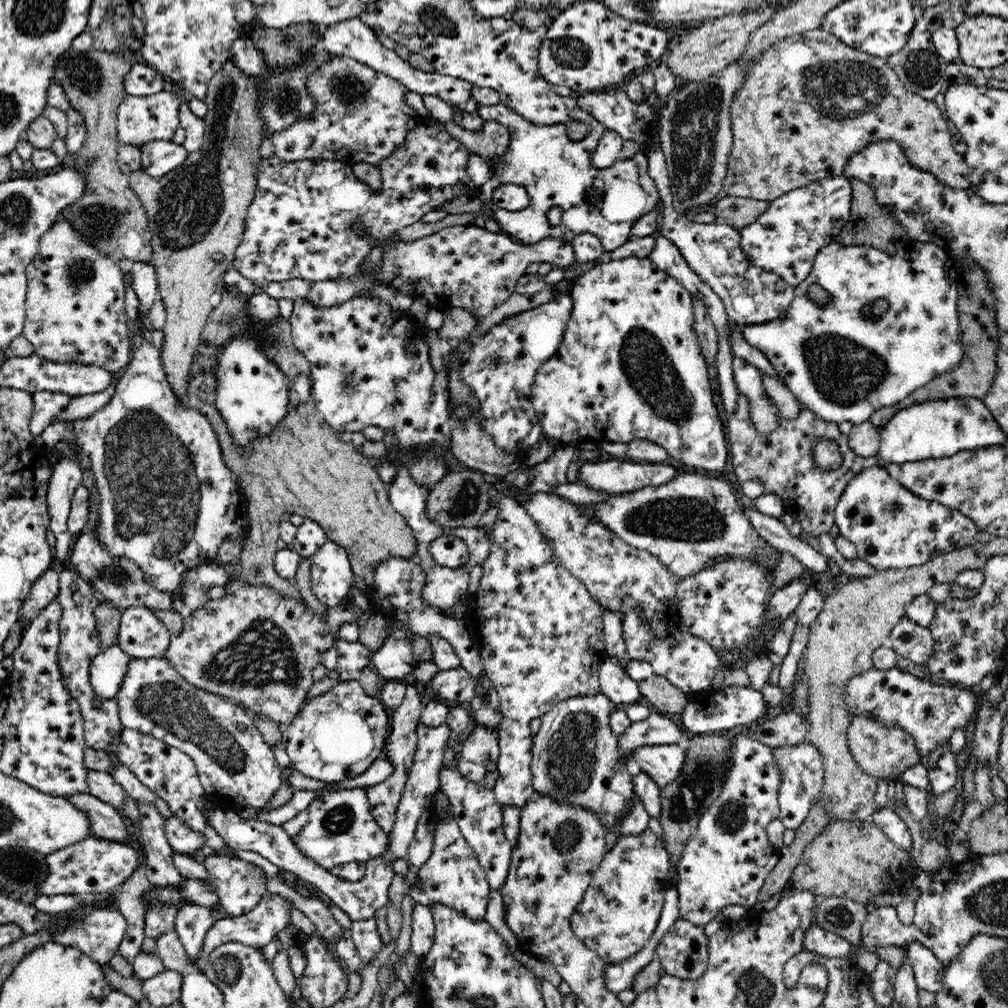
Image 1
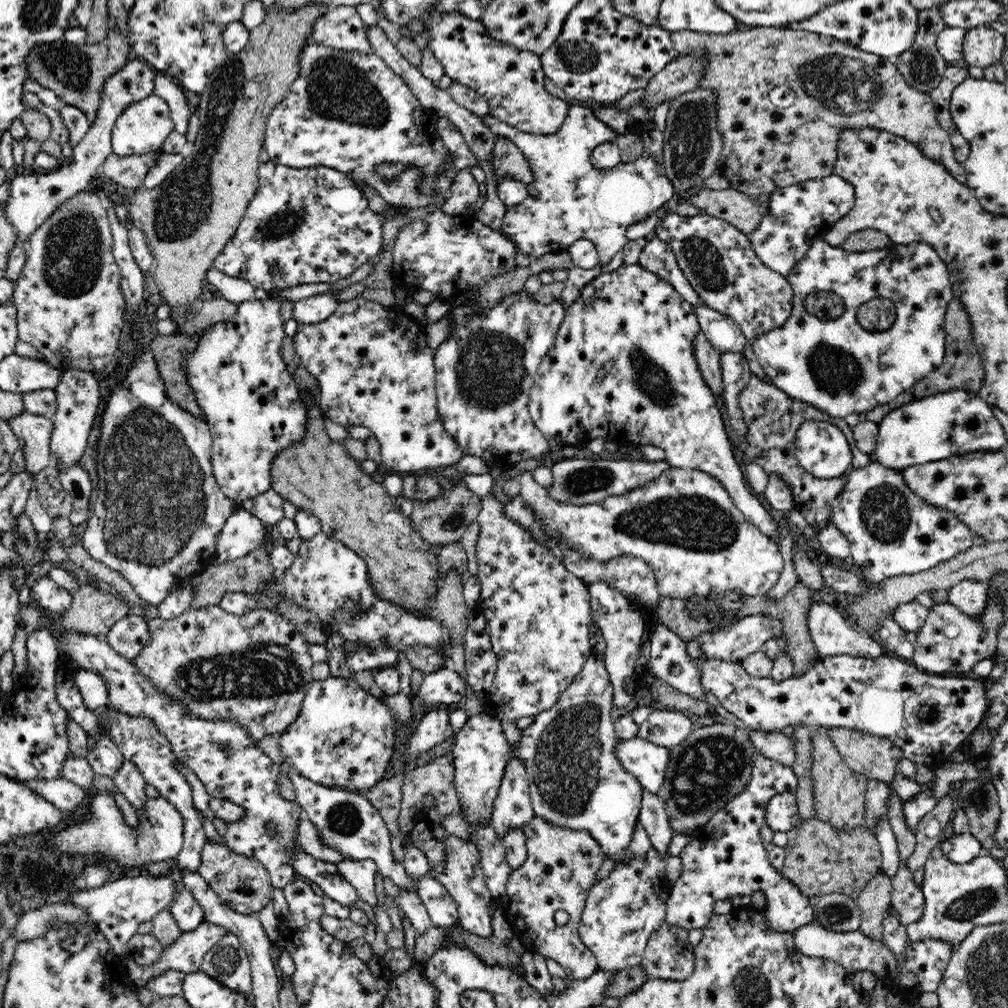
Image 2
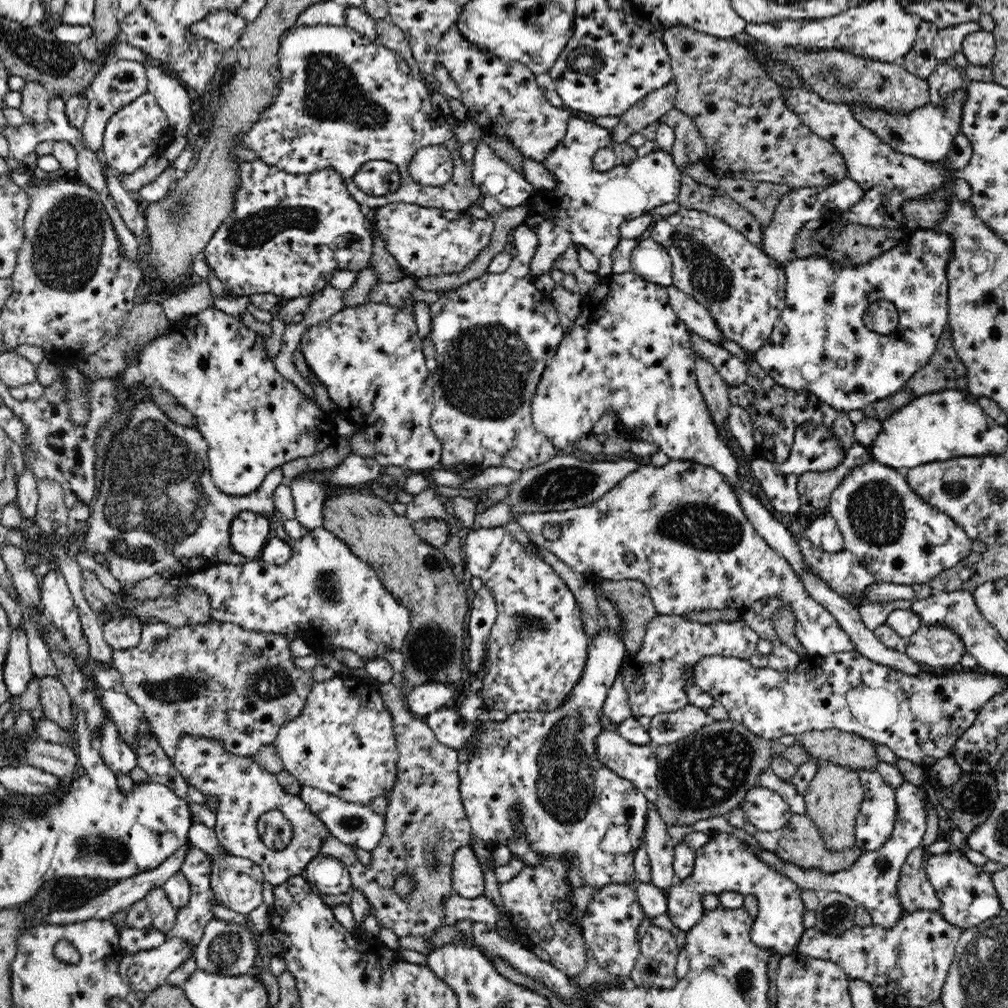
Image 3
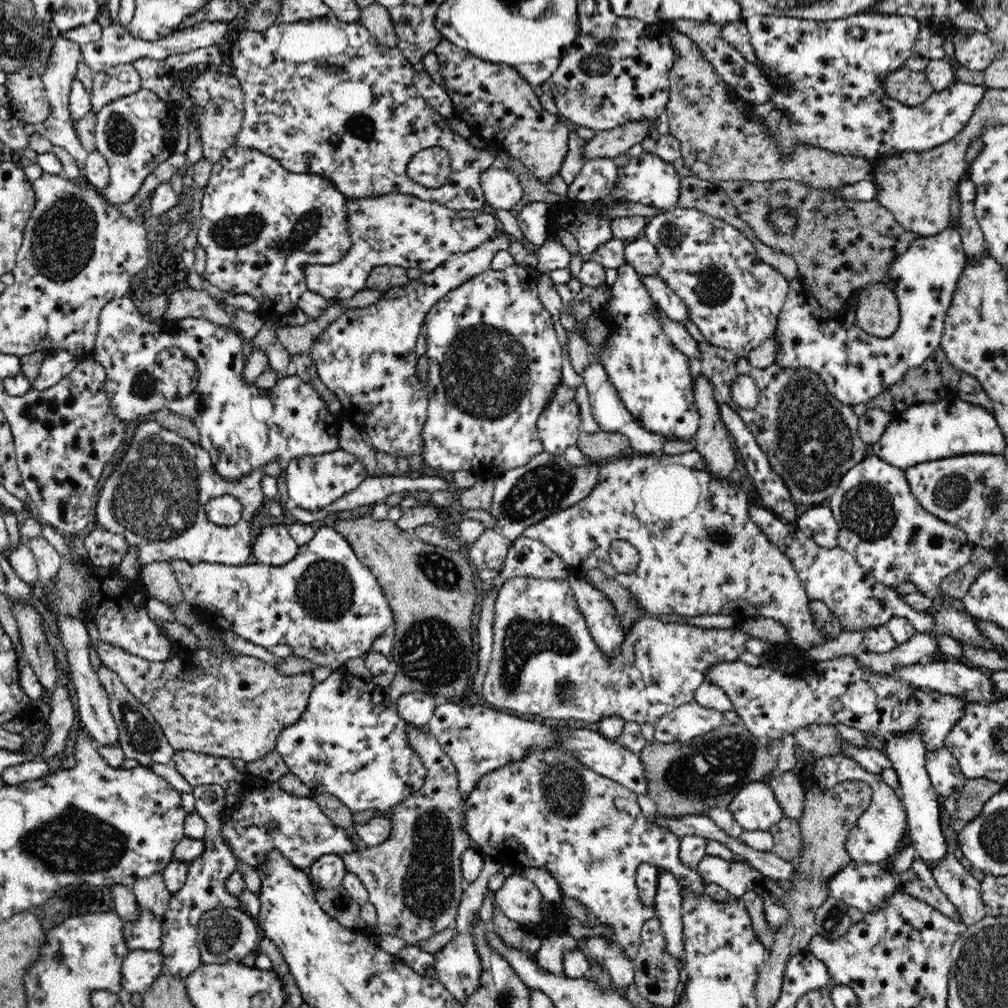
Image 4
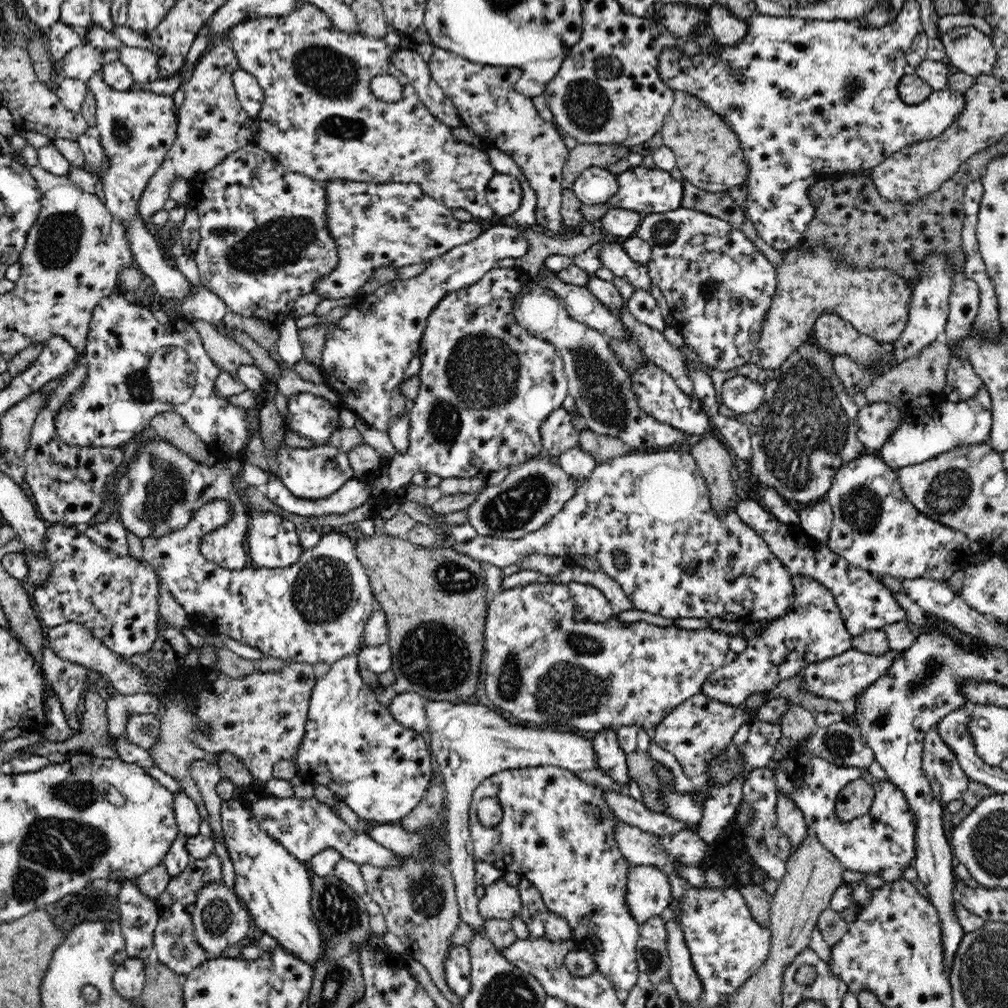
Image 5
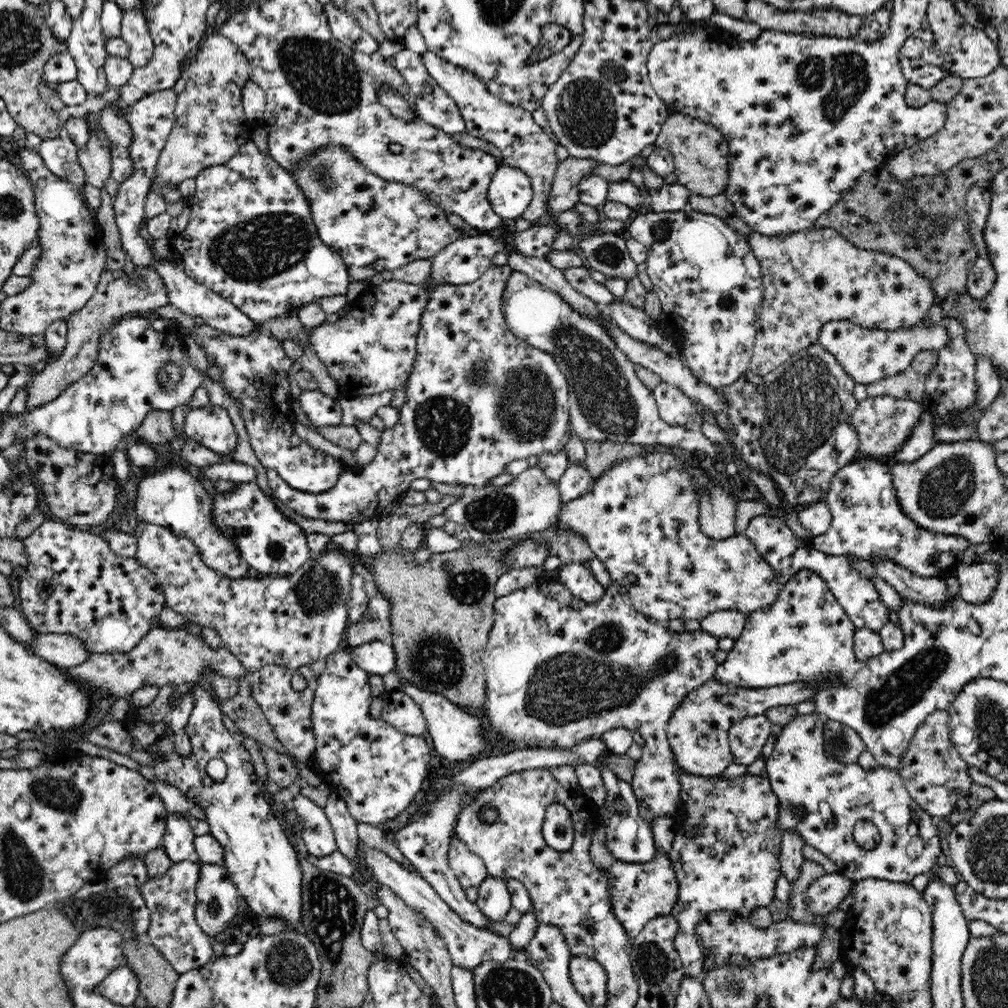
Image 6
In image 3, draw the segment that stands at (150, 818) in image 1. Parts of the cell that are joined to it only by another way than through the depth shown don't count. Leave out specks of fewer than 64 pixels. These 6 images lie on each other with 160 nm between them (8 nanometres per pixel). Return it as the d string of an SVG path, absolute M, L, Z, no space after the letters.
M106 718L101 728L100 753L105 765L114 776L130 775L137 766L137 754L120 737L116 725Z

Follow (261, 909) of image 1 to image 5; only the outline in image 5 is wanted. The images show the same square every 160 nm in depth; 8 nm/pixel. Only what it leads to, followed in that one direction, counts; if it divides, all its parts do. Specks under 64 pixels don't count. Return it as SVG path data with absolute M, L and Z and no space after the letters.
M128 957L113 976L116 993L129 1000L141 997L145 982L145 961L142 958Z

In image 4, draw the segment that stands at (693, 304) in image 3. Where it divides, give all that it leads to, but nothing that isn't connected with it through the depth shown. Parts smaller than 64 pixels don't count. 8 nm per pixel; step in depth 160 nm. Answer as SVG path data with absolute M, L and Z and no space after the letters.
M641 276L642 282L647 286L651 297L657 302L667 318L678 323L692 322L690 310L680 298L660 277Z

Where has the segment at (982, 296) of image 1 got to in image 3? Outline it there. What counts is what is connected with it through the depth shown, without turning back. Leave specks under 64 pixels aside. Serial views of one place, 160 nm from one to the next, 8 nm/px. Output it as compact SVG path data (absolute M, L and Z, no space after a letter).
M950 321L944 324L942 336L940 336L937 349L934 351L930 362L925 367L918 370L912 378L909 378L904 388L895 392L888 398L884 398L884 400L867 404L863 408L866 417L884 422L884 420L886 420L889 416L892 416L892 413L904 408L904 405L916 400L919 396L940 392L942 390L968 391L969 380L967 375L967 366L960 360L960 357L954 348L949 322Z

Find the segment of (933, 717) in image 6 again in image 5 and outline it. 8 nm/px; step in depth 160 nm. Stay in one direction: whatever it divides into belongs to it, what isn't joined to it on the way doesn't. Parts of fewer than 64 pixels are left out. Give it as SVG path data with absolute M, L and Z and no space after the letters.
M936 726L924 737L922 770L930 781L934 797L944 806L953 800L963 800L971 781L962 770L957 756L938 734Z

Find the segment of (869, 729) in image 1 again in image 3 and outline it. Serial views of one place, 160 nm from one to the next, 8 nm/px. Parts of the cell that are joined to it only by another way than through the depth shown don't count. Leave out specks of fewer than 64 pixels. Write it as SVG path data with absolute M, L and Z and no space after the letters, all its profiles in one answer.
M835 728L806 731L797 738L810 756L815 756L817 760L830 761L850 769L877 771L877 764L882 760L880 758L880 750L876 750L875 747L879 745L878 743L873 742L873 740L868 740L858 734Z

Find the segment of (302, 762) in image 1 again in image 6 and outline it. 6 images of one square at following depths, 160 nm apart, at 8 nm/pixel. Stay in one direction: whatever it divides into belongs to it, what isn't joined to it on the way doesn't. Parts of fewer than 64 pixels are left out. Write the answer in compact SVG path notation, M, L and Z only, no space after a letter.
M349 649L334 652L326 659L326 669L317 678L317 687L312 703L312 731L314 731L314 750L310 756L308 770L322 778L322 783L348 807L349 813L358 823L377 825L396 818L414 802L414 796L422 791L422 782L428 774L428 764L432 758L429 739L400 732L395 726L370 714L374 698L368 684L368 674L360 669Z

